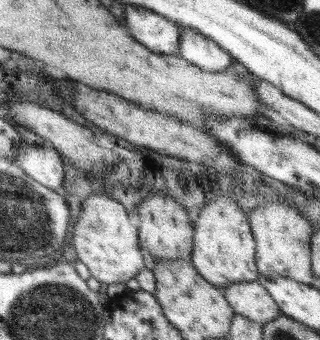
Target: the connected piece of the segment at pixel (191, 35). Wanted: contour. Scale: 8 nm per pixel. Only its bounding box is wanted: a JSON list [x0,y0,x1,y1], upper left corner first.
[178,26,232,72]

